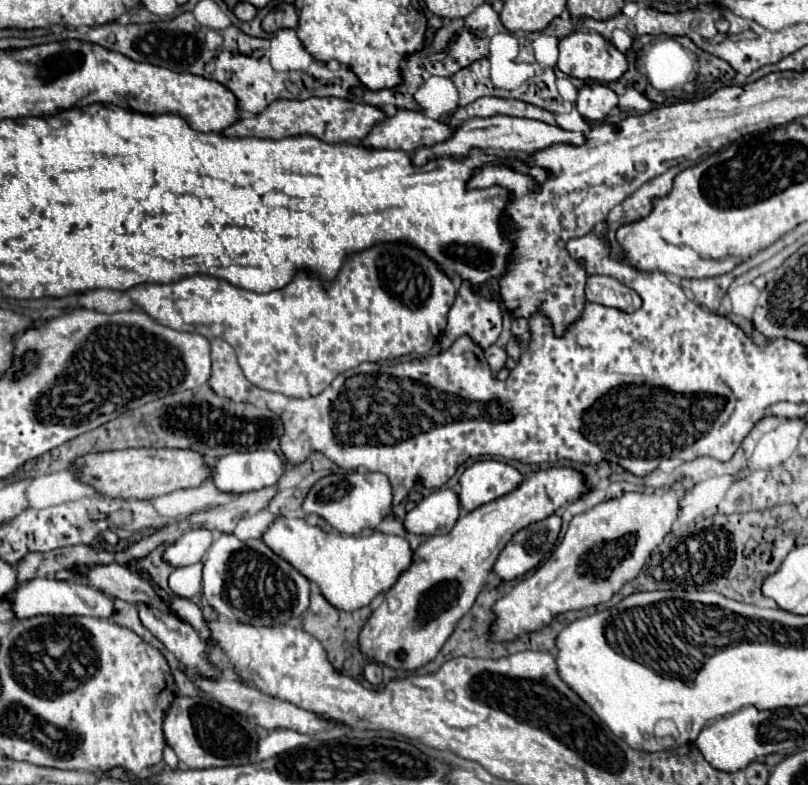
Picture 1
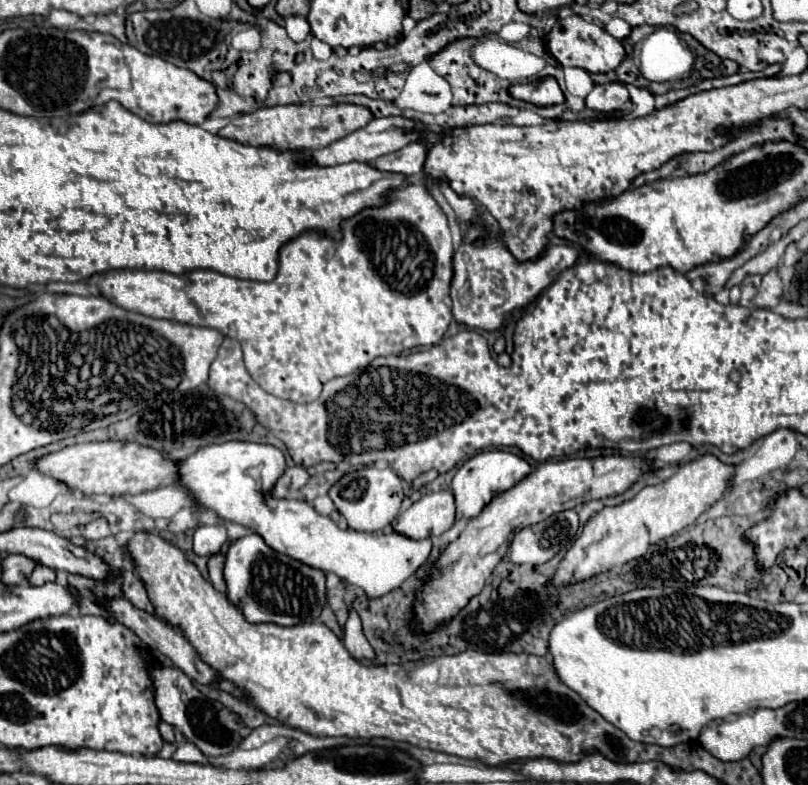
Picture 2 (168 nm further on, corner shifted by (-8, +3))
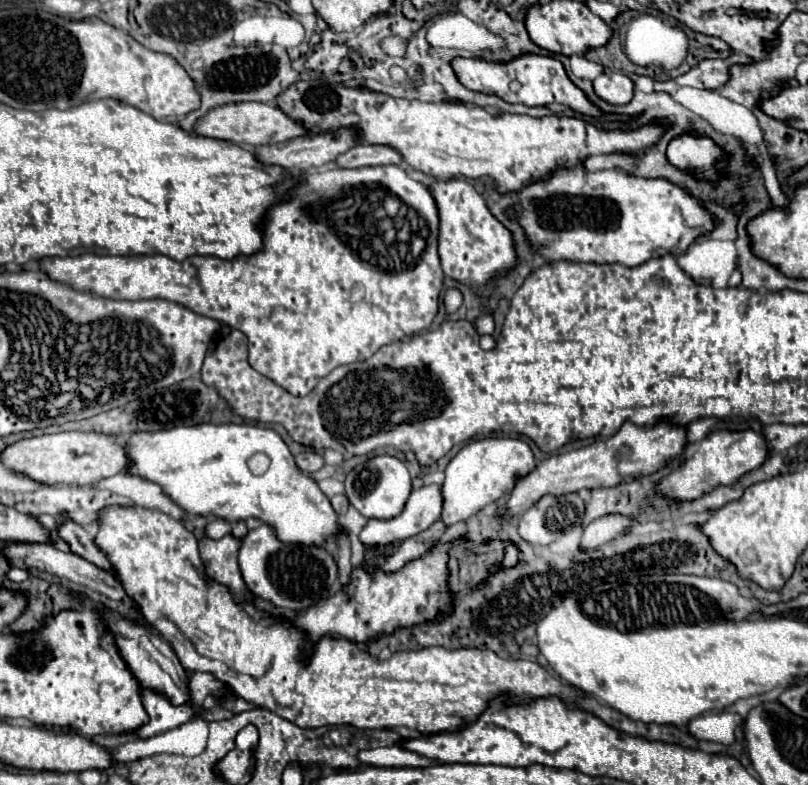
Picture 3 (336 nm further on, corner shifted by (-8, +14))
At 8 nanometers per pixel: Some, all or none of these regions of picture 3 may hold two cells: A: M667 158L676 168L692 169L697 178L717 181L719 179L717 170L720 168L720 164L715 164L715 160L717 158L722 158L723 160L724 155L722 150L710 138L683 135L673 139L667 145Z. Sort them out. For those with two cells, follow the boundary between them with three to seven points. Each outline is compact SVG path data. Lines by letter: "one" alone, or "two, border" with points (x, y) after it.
A: one

